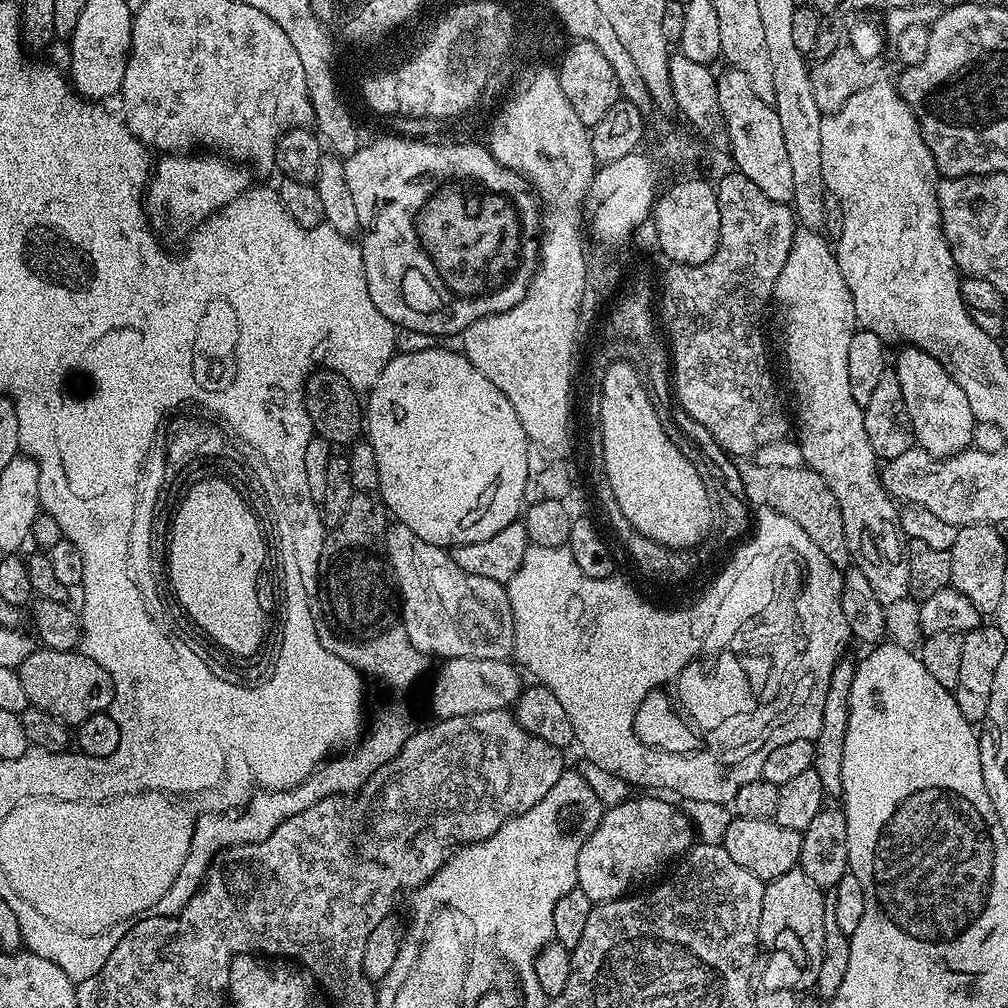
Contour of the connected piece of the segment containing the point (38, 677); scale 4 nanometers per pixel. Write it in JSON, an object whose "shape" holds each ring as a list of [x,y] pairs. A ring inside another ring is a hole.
{"shape":[[[40,646],[20,663],[18,671],[29,705],[46,710],[46,714],[54,714],[54,718],[66,725],[81,724],[86,718],[108,712],[112,707],[114,682],[110,674],[82,650],[54,650]]]}

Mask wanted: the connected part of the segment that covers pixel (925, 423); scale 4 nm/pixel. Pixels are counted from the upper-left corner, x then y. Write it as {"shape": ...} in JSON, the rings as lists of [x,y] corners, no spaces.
{"shape":[[[911,346],[901,349],[896,356],[894,371],[898,386],[902,386],[902,399],[906,402],[906,414],[910,414],[916,444],[931,456],[953,456],[964,451],[972,443],[977,418],[970,410],[966,394],[962,394],[962,386],[950,378],[942,362],[929,352]]]}

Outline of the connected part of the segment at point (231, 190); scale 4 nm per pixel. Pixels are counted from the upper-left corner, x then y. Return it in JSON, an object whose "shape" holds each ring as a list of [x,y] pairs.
{"shape":[[[168,154],[157,159],[143,199],[152,231],[161,237],[172,232],[174,239],[183,241],[215,212],[249,191],[248,172],[219,154]]]}

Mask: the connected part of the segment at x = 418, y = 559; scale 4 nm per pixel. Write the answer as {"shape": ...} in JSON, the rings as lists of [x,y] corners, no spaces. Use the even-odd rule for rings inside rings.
{"shape":[[[389,523],[386,530],[384,553],[392,569],[392,579],[398,593],[398,604],[402,609],[402,630],[408,641],[429,658],[490,658],[508,660],[514,652],[514,616],[510,610],[508,590],[505,585],[490,578],[478,578],[478,574],[466,574],[458,562],[454,562],[451,551],[439,548],[430,542],[422,542],[410,526]]]}

